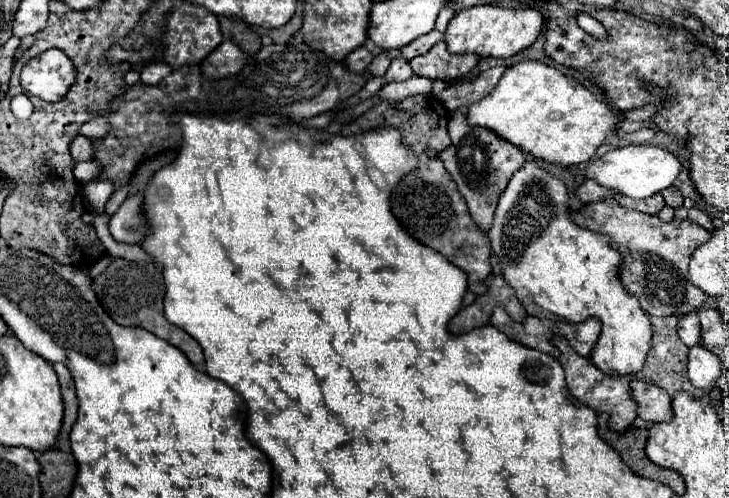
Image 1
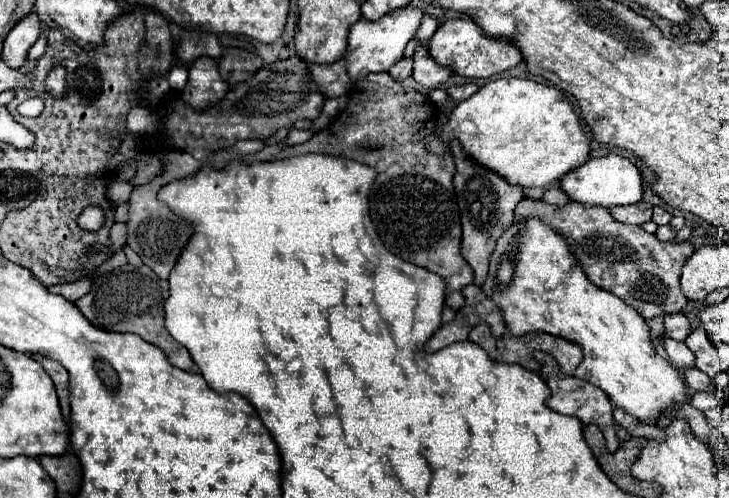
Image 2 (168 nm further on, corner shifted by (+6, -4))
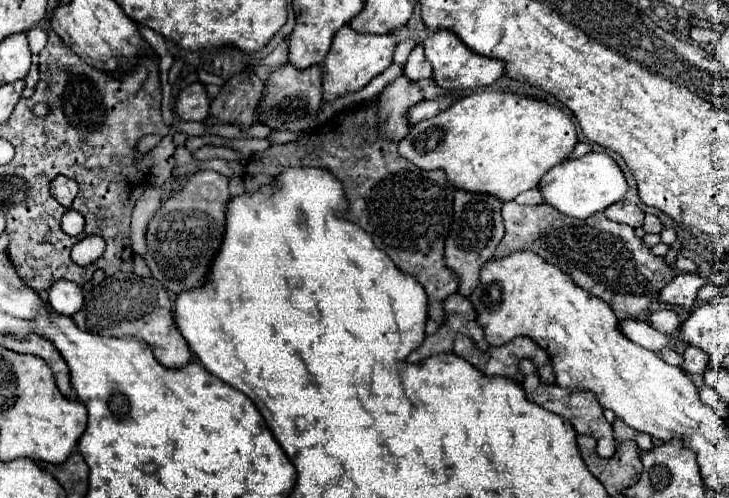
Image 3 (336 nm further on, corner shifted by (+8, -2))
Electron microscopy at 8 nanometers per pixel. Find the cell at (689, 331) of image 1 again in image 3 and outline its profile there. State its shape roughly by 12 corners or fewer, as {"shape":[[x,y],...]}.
{"shape":[[672,310],[650,314],[652,328],[674,334],[680,318]]}

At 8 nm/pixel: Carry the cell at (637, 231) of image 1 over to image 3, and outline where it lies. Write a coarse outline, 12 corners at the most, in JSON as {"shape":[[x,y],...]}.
{"shape":[[504,202],[496,258],[526,246],[638,320],[678,274],[602,212]]}

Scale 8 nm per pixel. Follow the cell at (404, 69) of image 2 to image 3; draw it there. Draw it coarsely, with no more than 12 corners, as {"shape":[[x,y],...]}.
{"shape":[[392,80],[380,94],[380,136],[410,132],[408,108],[424,100],[416,82]]}

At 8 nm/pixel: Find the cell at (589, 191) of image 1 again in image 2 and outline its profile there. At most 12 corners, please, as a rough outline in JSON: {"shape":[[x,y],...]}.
{"shape":[[548,188],[542,202],[554,206],[566,206],[564,192],[560,188]]}

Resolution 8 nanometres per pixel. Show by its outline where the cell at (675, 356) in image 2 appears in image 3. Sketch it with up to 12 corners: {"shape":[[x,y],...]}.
{"shape":[[622,320],[622,332],[648,350],[678,342],[644,320]]}

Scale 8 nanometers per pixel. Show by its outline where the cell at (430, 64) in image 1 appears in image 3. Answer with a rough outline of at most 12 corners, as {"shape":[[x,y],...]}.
{"shape":[[420,44],[410,52],[404,76],[432,78],[432,66]]}

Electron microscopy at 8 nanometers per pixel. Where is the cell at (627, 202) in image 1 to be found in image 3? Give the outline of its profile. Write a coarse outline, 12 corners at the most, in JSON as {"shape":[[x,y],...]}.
{"shape":[[628,200],[616,202],[604,214],[632,228],[642,226],[644,212]]}

